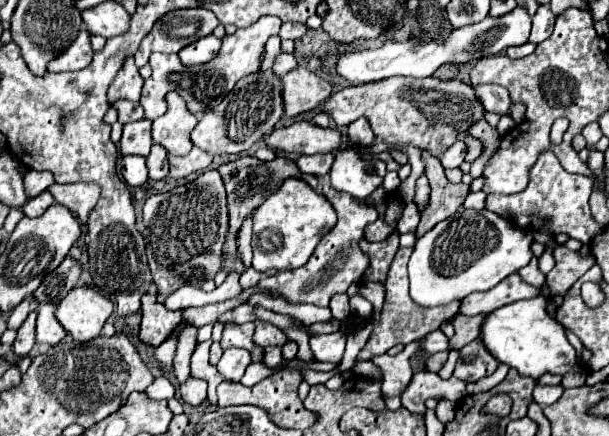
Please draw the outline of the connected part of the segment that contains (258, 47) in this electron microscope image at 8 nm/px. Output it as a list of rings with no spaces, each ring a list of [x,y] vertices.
[[[261,16],[255,24],[251,24],[247,28],[239,28],[235,34],[227,34],[223,38],[221,50],[217,52],[217,56],[213,60],[209,60],[207,64],[191,66],[191,68],[183,66],[179,62],[177,54],[161,54],[161,52],[151,54],[149,64],[153,68],[153,74],[145,80],[143,94],[141,94],[141,106],[145,110],[145,118],[155,120],[167,110],[165,94],[171,92],[171,90],[181,94],[181,98],[187,102],[187,108],[189,108],[191,114],[207,112],[213,106],[217,106],[233,90],[233,86],[239,82],[239,78],[245,78],[247,74],[255,74],[259,70],[259,62],[261,62],[261,54],[265,50],[265,42],[271,36],[277,36],[279,28],[281,28],[279,18]]]

